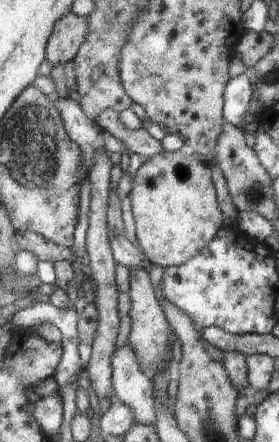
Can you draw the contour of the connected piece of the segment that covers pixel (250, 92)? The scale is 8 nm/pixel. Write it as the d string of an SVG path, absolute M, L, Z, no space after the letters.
M243 73L229 80L224 97L225 120L238 126L254 97L254 88L249 74Z

